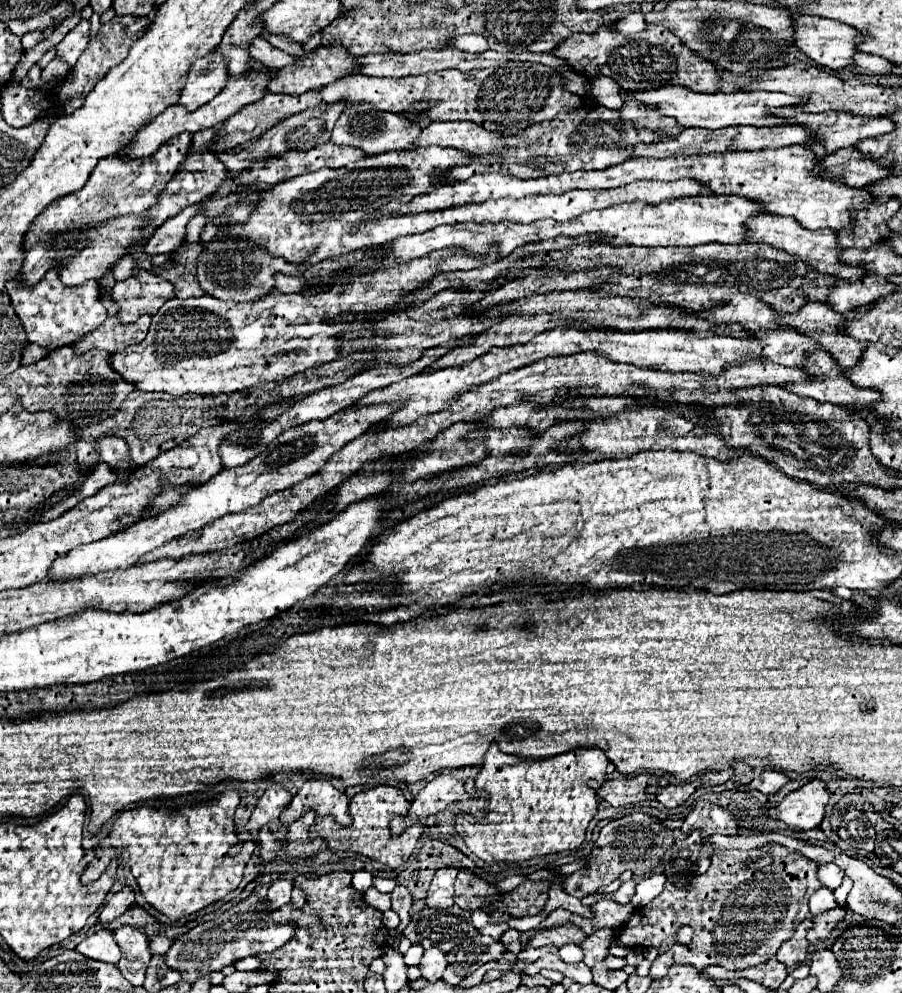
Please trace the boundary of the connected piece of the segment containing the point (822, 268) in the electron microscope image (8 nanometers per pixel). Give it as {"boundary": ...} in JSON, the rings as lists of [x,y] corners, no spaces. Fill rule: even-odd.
{"boundary":[[[755,215],[749,217],[745,221],[745,241],[747,243],[767,243],[775,249],[781,249],[801,261],[805,261],[807,265],[811,265],[815,271],[819,273],[827,273],[845,281],[857,281],[861,279],[865,273],[861,273],[861,269],[853,269],[849,265],[841,265],[837,261],[837,253],[841,251],[835,239],[835,233],[831,229],[817,229],[817,231],[809,231],[803,229],[793,217],[781,217],[781,215]]]}

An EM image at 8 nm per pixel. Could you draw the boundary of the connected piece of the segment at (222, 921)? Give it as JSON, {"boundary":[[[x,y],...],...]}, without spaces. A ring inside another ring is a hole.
{"boundary":[[[249,895],[245,901],[217,915],[217,919],[201,923],[189,929],[187,933],[183,933],[179,939],[175,939],[169,953],[165,953],[165,963],[169,969],[175,969],[179,973],[221,971],[223,967],[233,965],[247,955],[269,953],[269,951],[279,949],[291,939],[293,933],[295,933],[293,925],[275,925],[271,921],[269,911],[267,911],[267,901],[259,901],[257,895]]]}

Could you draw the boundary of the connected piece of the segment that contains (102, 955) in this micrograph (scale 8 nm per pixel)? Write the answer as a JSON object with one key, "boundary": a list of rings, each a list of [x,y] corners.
{"boundary":[[[97,931],[89,937],[85,937],[79,945],[77,951],[89,959],[97,959],[97,961],[105,961],[105,963],[119,963],[121,959],[121,949],[115,943],[113,933],[109,931]]]}

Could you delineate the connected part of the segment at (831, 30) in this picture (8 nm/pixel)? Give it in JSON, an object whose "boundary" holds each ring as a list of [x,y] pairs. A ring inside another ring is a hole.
{"boundary":[[[801,15],[793,19],[793,29],[795,29],[795,39],[793,45],[805,53],[811,61],[815,61],[821,67],[827,69],[843,69],[849,63],[853,63],[853,55],[857,53],[857,31],[849,25],[841,25],[833,19],[823,19],[823,17],[811,17],[811,15]]]}

